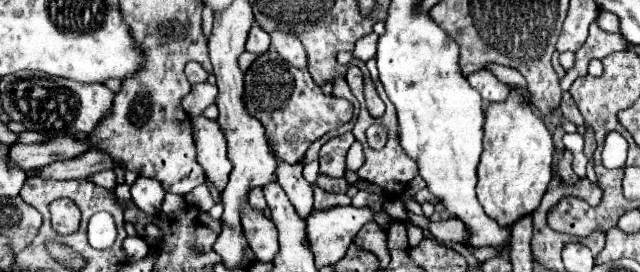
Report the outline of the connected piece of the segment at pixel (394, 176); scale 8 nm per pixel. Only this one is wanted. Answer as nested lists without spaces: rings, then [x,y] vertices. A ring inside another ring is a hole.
[[[368,62],[366,66],[368,66],[368,70],[370,70],[370,76],[372,76],[372,80],[374,80],[374,84],[376,84],[376,90],[378,90],[380,98],[382,98],[384,104],[386,104],[386,112],[384,112],[384,116],[380,116],[380,118],[372,118],[372,116],[368,114],[366,102],[364,102],[364,98],[362,98],[362,72],[360,72],[356,66],[350,66],[350,70],[348,70],[348,74],[346,74],[346,82],[348,82],[350,90],[354,92],[354,96],[356,96],[356,98],[360,100],[360,104],[362,104],[360,114],[358,114],[358,120],[356,120],[356,126],[354,126],[354,130],[352,130],[352,134],[356,136],[356,140],[358,140],[358,142],[362,144],[362,148],[364,148],[364,164],[356,170],[356,176],[360,176],[360,178],[364,178],[364,180],[368,180],[368,182],[372,182],[372,184],[378,184],[378,186],[386,188],[386,190],[388,190],[388,196],[398,196],[398,194],[404,190],[404,186],[418,174],[418,168],[416,168],[416,162],[414,162],[414,160],[408,160],[408,156],[404,156],[404,150],[400,148],[400,144],[396,144],[396,112],[394,112],[394,108],[392,108],[392,104],[390,104],[390,100],[388,100],[388,96],[386,96],[386,92],[384,92],[384,86],[382,86],[380,78],[378,78],[376,62]],[[370,124],[382,124],[382,126],[388,130],[388,142],[386,142],[386,146],[384,146],[382,150],[372,150],[372,148],[368,148],[368,144],[366,144],[364,132],[366,132],[366,128],[368,128]]]

